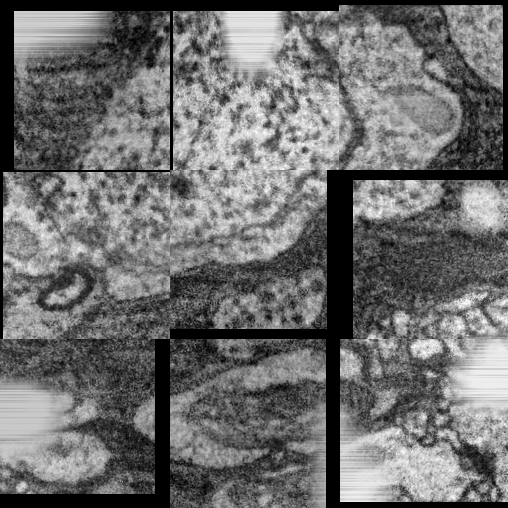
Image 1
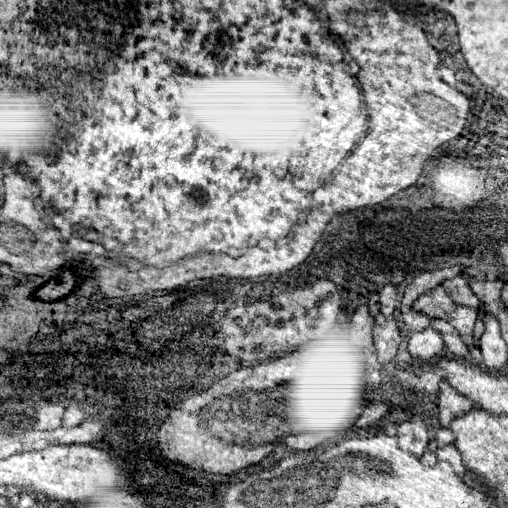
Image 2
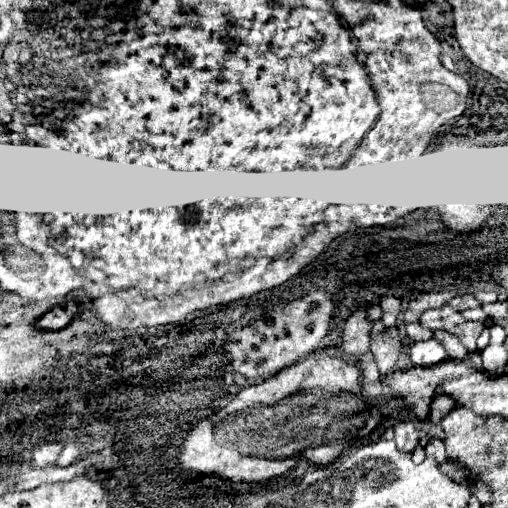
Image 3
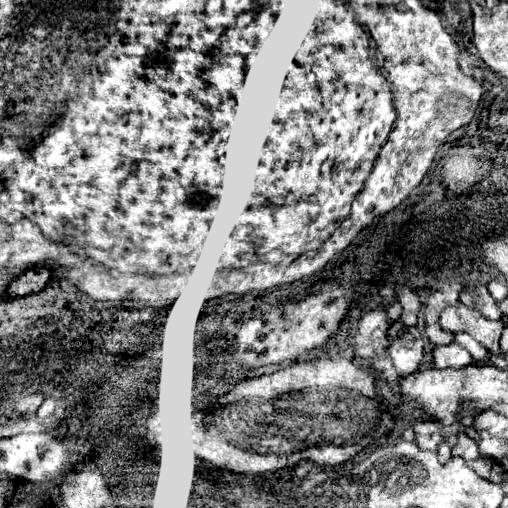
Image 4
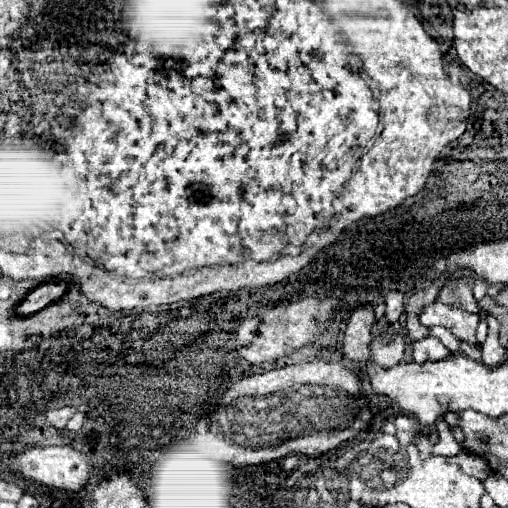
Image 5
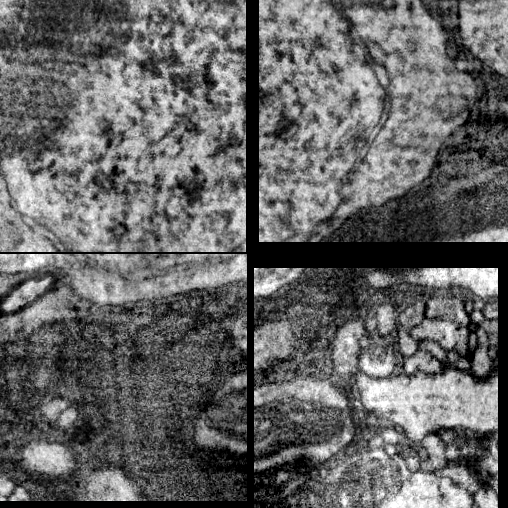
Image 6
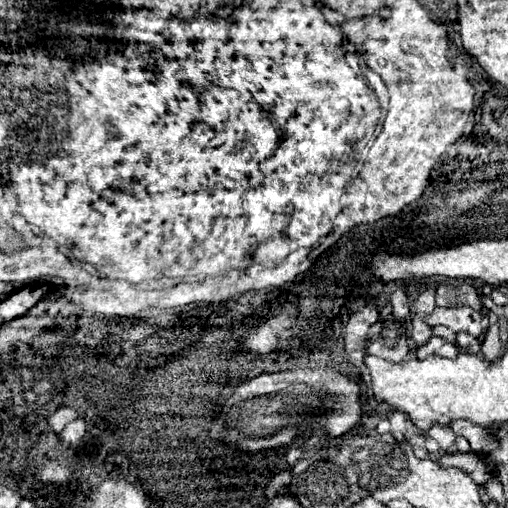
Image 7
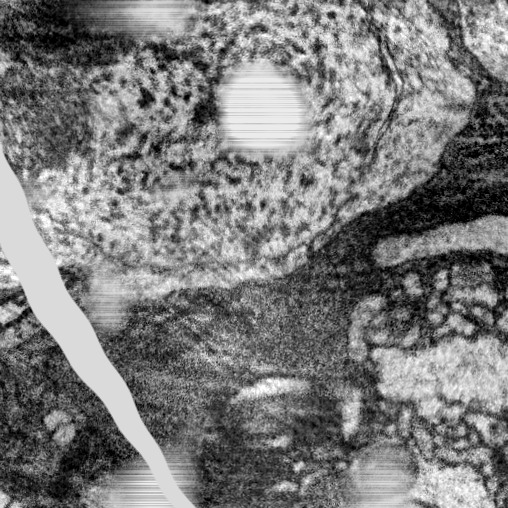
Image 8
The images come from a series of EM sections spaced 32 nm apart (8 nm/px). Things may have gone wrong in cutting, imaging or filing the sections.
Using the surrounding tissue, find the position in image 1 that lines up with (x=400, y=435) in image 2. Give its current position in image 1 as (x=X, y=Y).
(x=404, y=422)

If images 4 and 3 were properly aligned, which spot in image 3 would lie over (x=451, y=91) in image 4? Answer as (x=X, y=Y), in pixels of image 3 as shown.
(x=439, y=85)

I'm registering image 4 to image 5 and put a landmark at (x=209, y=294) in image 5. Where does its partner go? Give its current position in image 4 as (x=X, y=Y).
(x=215, y=300)

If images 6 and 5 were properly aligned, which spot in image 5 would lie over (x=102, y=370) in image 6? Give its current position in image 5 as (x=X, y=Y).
(x=110, y=377)

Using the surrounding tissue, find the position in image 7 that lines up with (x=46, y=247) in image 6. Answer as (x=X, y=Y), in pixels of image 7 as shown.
(x=55, y=253)

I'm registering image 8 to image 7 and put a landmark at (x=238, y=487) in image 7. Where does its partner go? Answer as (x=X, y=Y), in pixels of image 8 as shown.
(x=231, y=491)

